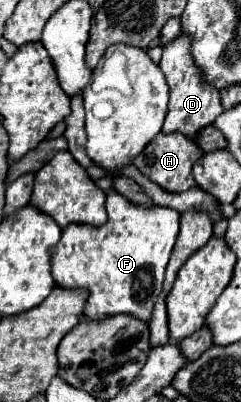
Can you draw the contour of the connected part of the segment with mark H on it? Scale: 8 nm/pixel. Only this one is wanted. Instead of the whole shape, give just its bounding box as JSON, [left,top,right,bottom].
[134,133,204,191]

